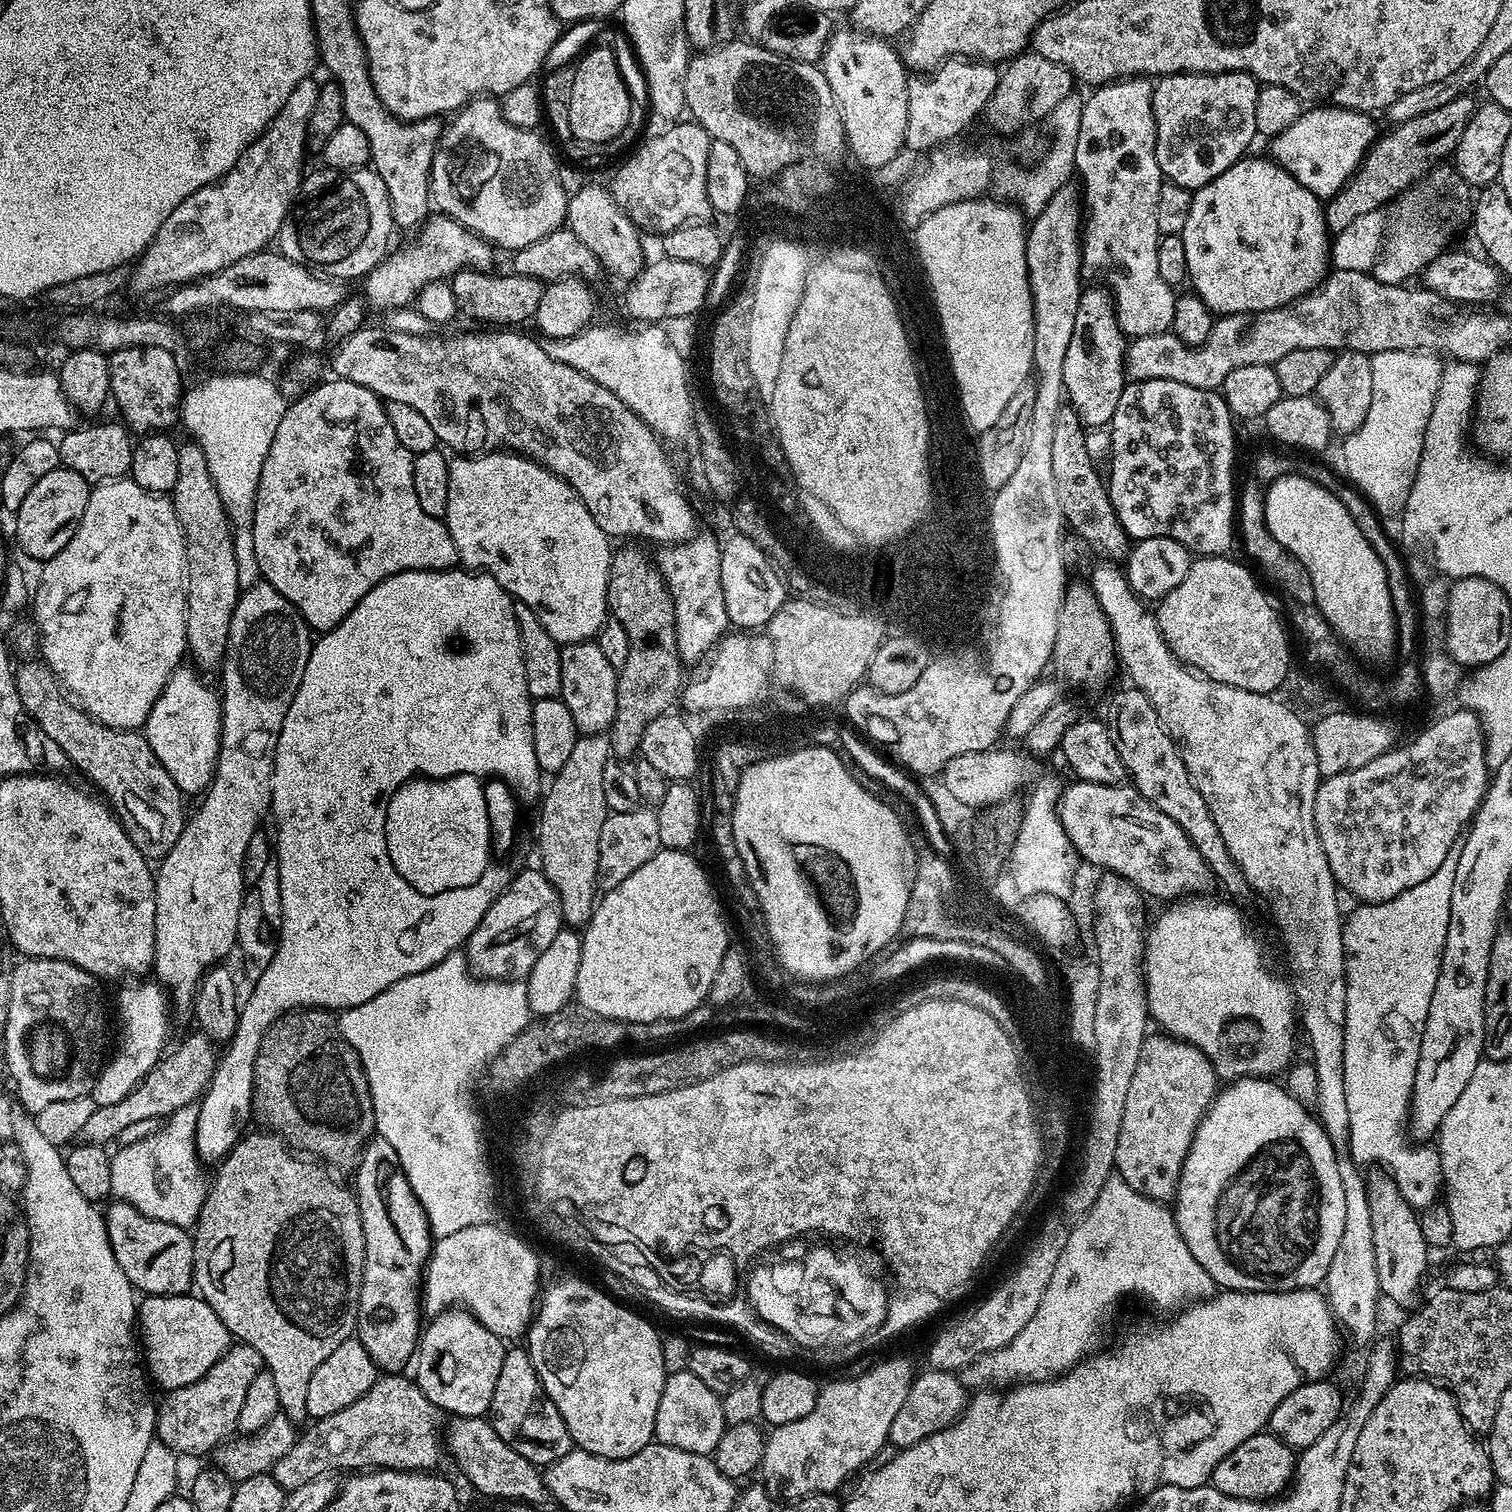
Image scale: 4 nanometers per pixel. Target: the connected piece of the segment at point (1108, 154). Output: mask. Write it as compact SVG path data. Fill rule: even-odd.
M1121 78L1110 84L1099 85L1095 89L1096 92L1092 97L1084 100L1084 109L1082 110L1082 126L1078 130L1078 146L1076 147L1076 164L1084 164L1084 168L1096 168L1096 172L1088 172L1088 176L1096 176L1096 188L1112 188L1112 184L1100 184L1100 180L1108 180L1108 176L1112 176L1112 172L1108 172L1108 160L1116 160L1116 164L1120 164L1120 168L1124 168L1124 164L1128 164L1128 168L1132 168L1132 224L1124 224L1124 220L1112 220L1112 224L1090 224L1086 220L1082 224L1082 239L1080 241L1080 270L1085 277L1088 276L1094 280L1092 282L1100 282L1096 280L1105 280L1107 287L1110 289L1115 299L1115 309L1117 321L1125 337L1135 338L1138 336L1149 336L1150 334L1158 334L1171 329L1172 319L1174 318L1175 302L1177 293L1174 291L1173 285L1167 284L1162 279L1162 274L1158 274L1158 246L1156 241L1160 239L1161 234L1158 228L1158 196L1159 191L1165 182L1164 175L1160 173L1158 166L1158 158L1156 157L1156 123L1154 122L1154 110L1152 109L1152 89L1153 81L1148 78Z

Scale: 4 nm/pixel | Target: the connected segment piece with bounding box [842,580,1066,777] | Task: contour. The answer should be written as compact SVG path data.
M1007 580L1000 624L996 624L996 632L988 636L988 644L982 649L982 656L988 660L968 660L964 664L965 653L952 650L929 662L922 678L902 694L886 694L871 686L857 686L842 701L847 723L873 745L885 744L901 761L896 760L917 777L943 773L944 767L962 754L997 747L999 740L996 739L1005 731L1014 704L1045 675L1044 667L1047 664L1049 667L1052 660L1065 588L1066 580Z

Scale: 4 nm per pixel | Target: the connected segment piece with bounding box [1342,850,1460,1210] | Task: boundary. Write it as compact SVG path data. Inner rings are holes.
M1456 850L1450 854L1446 854L1442 866L1438 866L1438 870L1434 870L1434 874L1430 874L1430 878L1426 878L1426 882L1418 882L1418 886L1406 890L1400 896L1396 896L1392 900L1387 900L1384 904L1361 903L1359 906L1356 906L1360 908L1354 909L1349 916L1347 913L1346 919L1342 924L1344 955L1346 957L1344 979L1348 985L1348 989L1346 990L1346 1022L1344 1023L1345 1092L1342 1095L1342 1101L1344 1101L1345 1110L1348 1111L1348 1148L1352 1151L1349 1153L1351 1159L1355 1160L1357 1165L1365 1166L1364 1164L1372 1164L1368 1166L1379 1166L1383 1171L1387 1172L1398 1186L1402 1198L1406 1198L1406 1202L1409 1206L1417 1210L1427 1210L1432 1207L1433 1204L1437 1203L1437 1201L1441 1199L1444 1186L1444 1175L1442 1174L1442 1166L1440 1165L1439 1151L1437 1151L1435 1147L1429 1146L1427 1143L1413 1142L1407 1135L1404 1137L1403 1132L1406 1132L1406 1125L1410 1120L1412 1087L1414 1086L1416 1067L1418 1066L1420 1039L1424 1033L1424 1023L1426 1022L1428 1011L1430 1010L1432 991L1434 990L1436 979L1440 973L1440 954L1444 951L1444 939L1446 938L1446 930L1450 922L1450 900L1452 891L1454 890L1454 876L1458 870L1459 858L1460 853Z

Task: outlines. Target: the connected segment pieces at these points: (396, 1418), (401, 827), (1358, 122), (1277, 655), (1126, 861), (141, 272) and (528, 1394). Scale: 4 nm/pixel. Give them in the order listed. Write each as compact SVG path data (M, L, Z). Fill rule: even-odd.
M384 1374L377 1379L376 1383L372 1385L372 1389L362 1398L358 1398L350 1406L346 1406L342 1410L338 1410L334 1414L330 1414L326 1418L316 1420L309 1423L307 1427L299 1433L296 1445L290 1449L286 1454L282 1454L282 1458L278 1458L278 1462L274 1462L274 1466L270 1469L270 1475L274 1478L274 1482L278 1482L278 1486L284 1488L285 1493L298 1490L298 1486L306 1486L306 1482L314 1482L314 1478L319 1476L326 1476L332 1473L340 1474L343 1468L356 1468L352 1470L432 1470L436 1463L440 1460L440 1452L442 1456L442 1419L441 1413L430 1402L430 1398L426 1398L426 1394L422 1394L422 1390L416 1385L415 1379L408 1380L404 1374Z
M474 775L439 780L417 778L401 786L387 804L384 827L394 868L428 896L473 885L491 865L489 818L483 781Z
M1309 107L1288 129L1271 137L1271 159L1315 196L1331 198L1344 189L1376 143L1378 133L1372 119L1369 113L1350 108Z
M1227 555L1193 559L1186 578L1159 599L1156 621L1164 641L1183 664L1214 682L1275 693L1290 676L1285 621L1283 624L1272 609L1259 582L1242 565L1228 559Z
M1076 780L1068 789L1059 793L1058 811L1060 821L1075 846L1077 853L1083 854L1100 870L1116 873L1136 885L1145 897L1161 896L1164 902L1172 902L1189 894L1200 894L1203 888L1214 884L1214 877L1202 854L1190 842L1190 838L1174 822L1174 818L1166 818L1162 810L1158 810L1135 787L1124 784L1095 784L1085 780Z
M309 78L298 82L298 86L294 86L294 90L288 92L286 102L282 106L282 110L278 110L278 114L273 118L272 123L268 125L266 131L246 149L238 158L238 162L234 162L234 166L220 181L214 184L208 184L202 190L198 190L194 194L190 194L190 198L186 198L186 202L182 202L174 210L174 214L170 214L170 218L166 218L166 222L162 222L162 226L158 230L156 239L149 244L145 252L141 252L135 261L134 267L131 269L130 288L136 292L156 292L159 288L163 290L171 290L181 284L191 284L194 280L200 280L203 276L209 276L215 272L222 271L226 266L230 266L234 262L238 262L242 258L252 256L255 252L265 251L269 247L268 244L277 239L279 230L284 224L284 217L288 215L290 209L297 203L296 187L300 184L300 167L304 164L304 147L308 144L308 119L312 116L312 111L316 108L316 103L320 100L320 88L314 82L315 79Z
M509 1347L505 1351L502 1370L498 1373L498 1386L494 1386L490 1412L490 1423L496 1433L531 1464L547 1466L573 1451L570 1430L562 1414L558 1414L558 1406L545 1397L542 1382L523 1347Z

